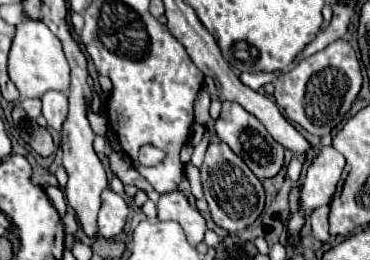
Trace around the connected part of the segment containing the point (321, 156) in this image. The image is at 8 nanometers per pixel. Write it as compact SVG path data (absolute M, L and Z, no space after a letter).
M322 148L314 156L314 160L310 162L310 166L306 170L302 190L300 190L302 206L296 214L292 214L290 224L288 224L292 242L298 240L298 234L304 226L306 212L332 202L332 196L336 192L340 174L344 170L344 164L346 164L346 160L336 148Z

